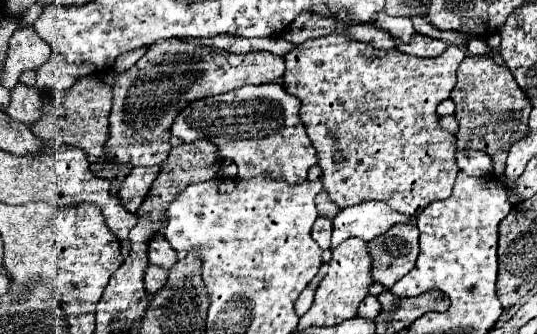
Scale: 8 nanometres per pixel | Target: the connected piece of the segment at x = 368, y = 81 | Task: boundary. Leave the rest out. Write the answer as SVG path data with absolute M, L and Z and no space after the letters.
M339 31L327 37L307 39L301 51L291 51L285 57L285 89L301 101L301 119L317 149L317 165L323 171L323 191L339 207L377 199L387 203L393 211L418 216L429 203L451 195L459 171L455 163L455 135L439 129L435 107L445 101L455 87L455 73L465 53L449 45L439 57L419 59L399 49L379 51L367 43L347 39L349 37Z

